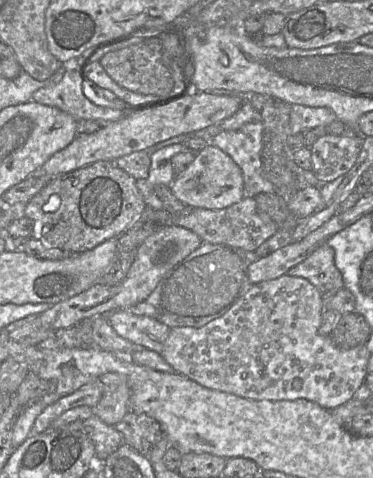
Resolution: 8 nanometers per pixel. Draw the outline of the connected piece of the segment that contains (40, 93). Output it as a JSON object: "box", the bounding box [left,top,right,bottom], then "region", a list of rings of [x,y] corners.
{"box":[32,65,128,123],"region":[[[68,65],[58,84],[38,89],[32,95],[32,100],[68,113],[77,121],[111,123],[128,114],[121,109],[122,106],[114,105],[116,109],[99,106],[88,99],[83,92],[82,73],[72,65]]]}

